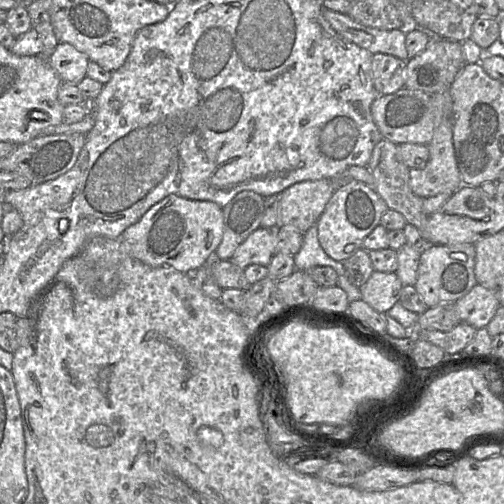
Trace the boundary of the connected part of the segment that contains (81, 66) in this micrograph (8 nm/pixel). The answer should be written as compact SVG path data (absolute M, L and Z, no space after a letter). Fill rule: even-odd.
M59 42L49 57L51 67L62 82L78 84L87 76L90 59L69 43Z

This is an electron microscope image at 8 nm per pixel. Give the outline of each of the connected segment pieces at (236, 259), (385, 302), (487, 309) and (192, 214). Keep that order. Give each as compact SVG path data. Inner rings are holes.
M259 227L234 251L229 259L241 269L250 264L268 266L276 253L278 227Z
M374 271L359 290L365 303L378 313L386 314L399 301L402 288L396 273Z
M476 284L468 294L455 302L460 323L475 329L486 328L500 307L495 294Z
M171 194L149 208L117 239L122 241L130 256L149 266L171 266L182 273L192 274L206 261L220 260L215 256L215 250L223 231L223 208L218 204Z

